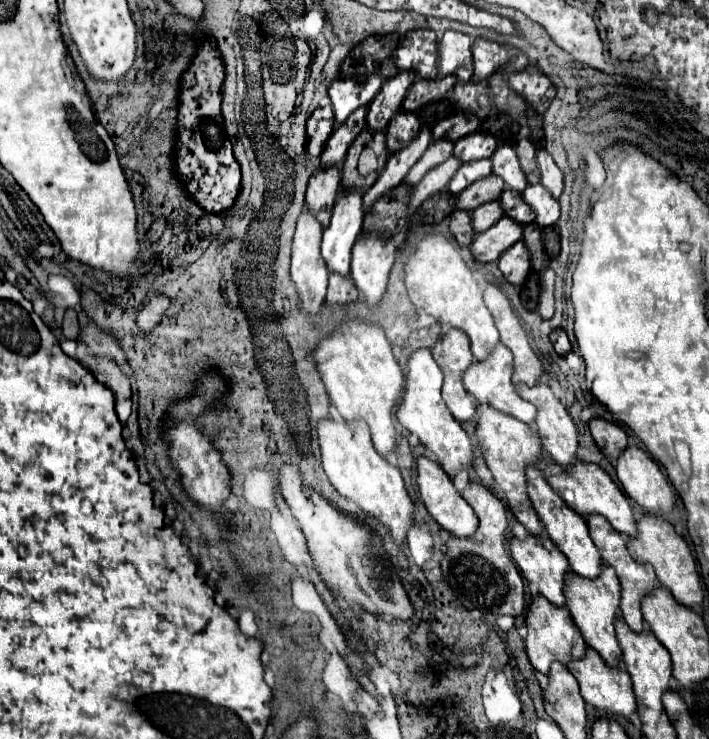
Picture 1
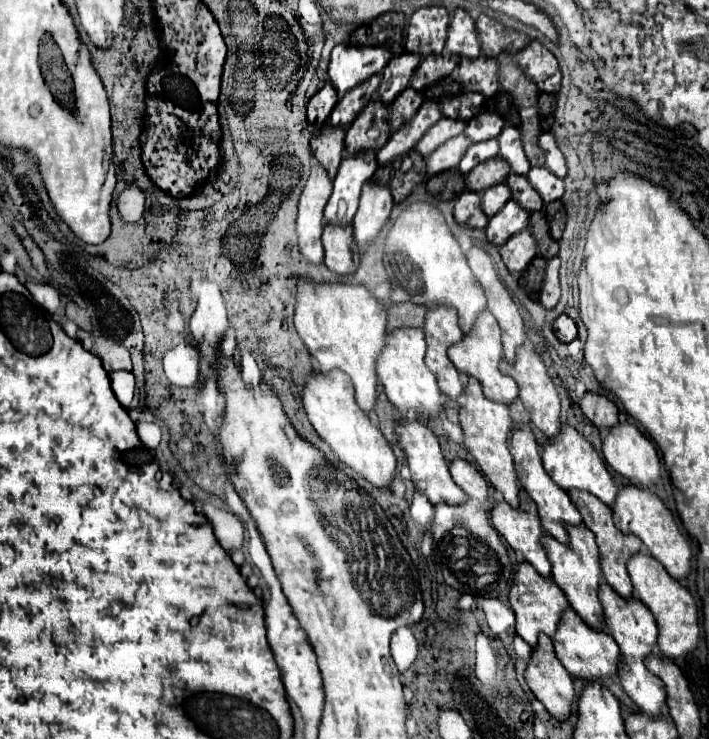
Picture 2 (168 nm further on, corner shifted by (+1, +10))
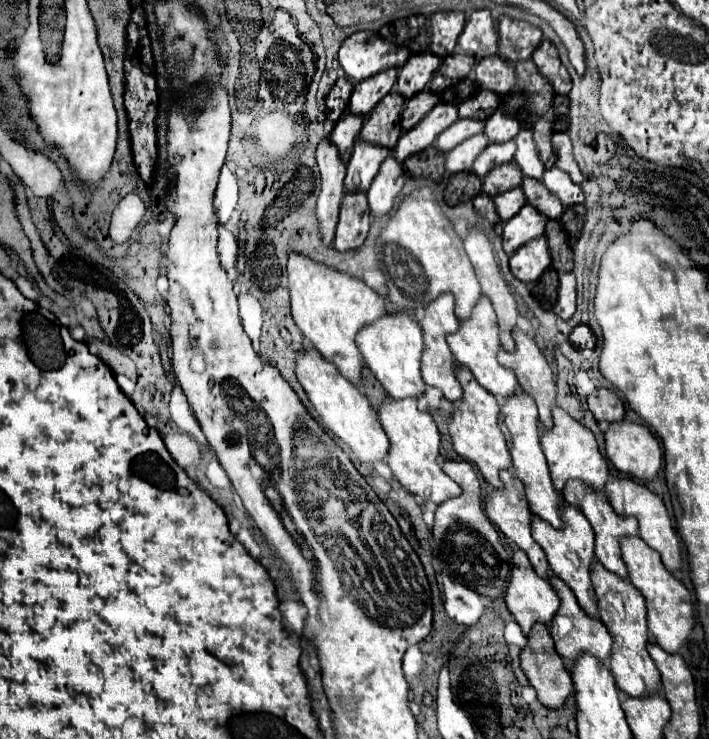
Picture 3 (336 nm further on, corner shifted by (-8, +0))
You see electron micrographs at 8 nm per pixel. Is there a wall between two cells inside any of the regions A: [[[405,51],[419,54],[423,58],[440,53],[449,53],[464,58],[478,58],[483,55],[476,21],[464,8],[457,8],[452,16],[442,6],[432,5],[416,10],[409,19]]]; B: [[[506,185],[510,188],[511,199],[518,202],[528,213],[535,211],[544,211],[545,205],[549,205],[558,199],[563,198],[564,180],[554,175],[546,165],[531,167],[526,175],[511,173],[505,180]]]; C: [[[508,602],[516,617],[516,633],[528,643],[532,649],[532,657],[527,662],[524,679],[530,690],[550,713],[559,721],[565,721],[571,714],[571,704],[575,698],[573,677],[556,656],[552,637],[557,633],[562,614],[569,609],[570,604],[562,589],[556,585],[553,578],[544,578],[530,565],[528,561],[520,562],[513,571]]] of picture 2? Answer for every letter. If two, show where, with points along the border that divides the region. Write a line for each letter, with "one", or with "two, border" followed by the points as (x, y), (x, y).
A: two, border (451, 16), (446, 28), (444, 51)
B: two, border (525, 175), (524, 177), (541, 197), (544, 205)
C: two, border (551, 637), (541, 632), (537, 636), (535, 647)

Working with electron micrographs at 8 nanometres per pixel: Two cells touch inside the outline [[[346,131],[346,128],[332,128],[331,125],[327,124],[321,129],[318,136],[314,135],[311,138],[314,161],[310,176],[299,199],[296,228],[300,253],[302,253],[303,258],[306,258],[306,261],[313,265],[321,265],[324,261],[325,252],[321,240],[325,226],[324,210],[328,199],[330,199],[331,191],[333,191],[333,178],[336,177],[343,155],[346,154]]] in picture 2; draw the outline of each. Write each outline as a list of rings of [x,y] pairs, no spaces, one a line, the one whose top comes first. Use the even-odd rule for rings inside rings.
[[[327,124],[321,129],[318,136],[311,138],[311,149],[315,161],[326,169],[333,179],[338,173],[345,151],[346,128],[332,128]]]
[[[314,160],[310,176],[301,192],[296,219],[300,253],[313,265],[321,265],[324,261],[321,237],[325,226],[324,210],[331,191],[333,179]]]

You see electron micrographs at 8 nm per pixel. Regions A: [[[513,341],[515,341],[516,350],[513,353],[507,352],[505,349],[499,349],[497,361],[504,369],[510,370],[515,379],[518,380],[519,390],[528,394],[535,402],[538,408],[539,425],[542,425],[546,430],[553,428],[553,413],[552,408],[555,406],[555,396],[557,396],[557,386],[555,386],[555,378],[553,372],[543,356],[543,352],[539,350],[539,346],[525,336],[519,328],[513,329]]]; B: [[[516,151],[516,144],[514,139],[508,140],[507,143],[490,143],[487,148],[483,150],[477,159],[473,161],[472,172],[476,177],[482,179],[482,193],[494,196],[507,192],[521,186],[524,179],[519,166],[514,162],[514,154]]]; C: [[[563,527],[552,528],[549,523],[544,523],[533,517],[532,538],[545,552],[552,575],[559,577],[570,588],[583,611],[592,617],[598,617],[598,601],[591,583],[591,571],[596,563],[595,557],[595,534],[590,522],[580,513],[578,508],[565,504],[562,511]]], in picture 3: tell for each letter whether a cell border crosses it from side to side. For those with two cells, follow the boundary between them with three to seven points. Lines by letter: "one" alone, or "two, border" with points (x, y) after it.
A: one
B: two, border (513, 161), (500, 163), (481, 178)
C: one

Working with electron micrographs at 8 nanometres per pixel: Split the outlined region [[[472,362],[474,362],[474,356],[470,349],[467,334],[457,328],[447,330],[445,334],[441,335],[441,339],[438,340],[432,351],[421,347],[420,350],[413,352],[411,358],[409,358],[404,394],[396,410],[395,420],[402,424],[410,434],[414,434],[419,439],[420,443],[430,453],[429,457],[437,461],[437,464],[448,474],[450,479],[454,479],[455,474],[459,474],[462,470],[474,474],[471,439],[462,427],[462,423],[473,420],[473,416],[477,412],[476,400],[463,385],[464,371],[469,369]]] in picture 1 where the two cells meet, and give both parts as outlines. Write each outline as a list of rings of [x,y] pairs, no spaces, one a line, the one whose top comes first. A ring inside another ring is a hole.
[[[457,328],[447,330],[432,348],[432,355],[443,370],[442,397],[449,412],[459,423],[473,420],[477,403],[463,385],[464,371],[474,362],[467,334]]]
[[[421,347],[416,350],[408,360],[408,371],[406,373],[406,385],[402,401],[396,410],[396,421],[404,426],[410,434],[414,434],[420,443],[428,450],[429,457],[441,467],[450,479],[455,478],[462,470],[474,474],[473,448],[471,439],[467,432],[453,418],[442,397],[442,386],[444,382],[443,370],[435,363],[432,351]]]

